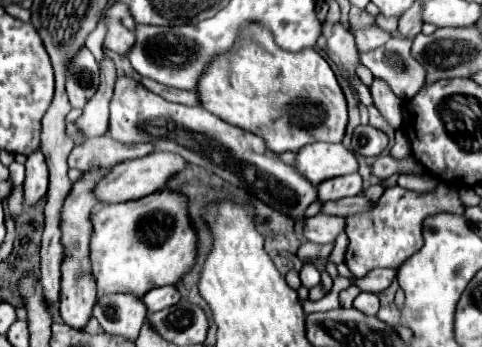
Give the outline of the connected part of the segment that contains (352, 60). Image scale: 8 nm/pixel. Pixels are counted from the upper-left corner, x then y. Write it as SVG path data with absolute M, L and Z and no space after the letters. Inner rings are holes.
M344 24L334 26L334 34L328 38L328 48L336 62L340 62L344 68L354 72L360 58L358 58L358 50L354 44L354 36Z

